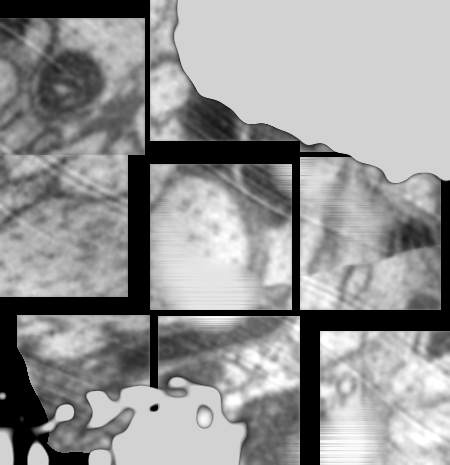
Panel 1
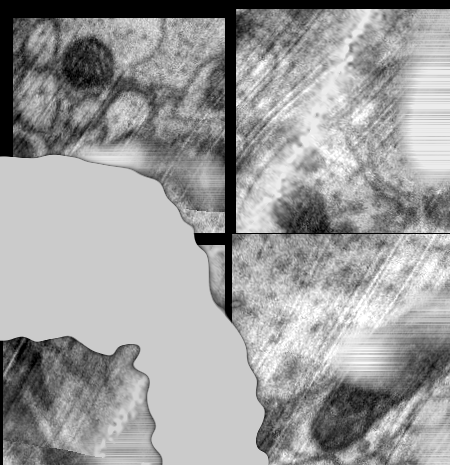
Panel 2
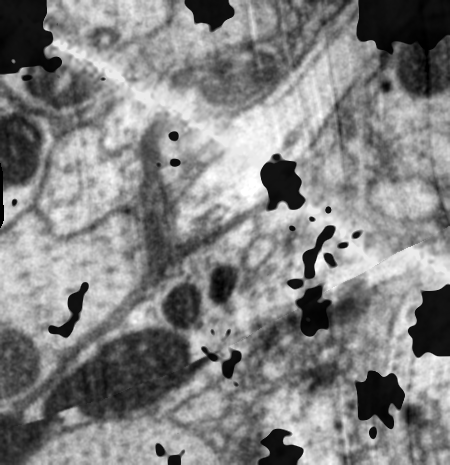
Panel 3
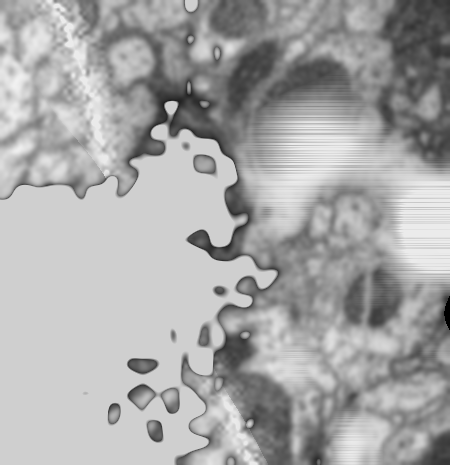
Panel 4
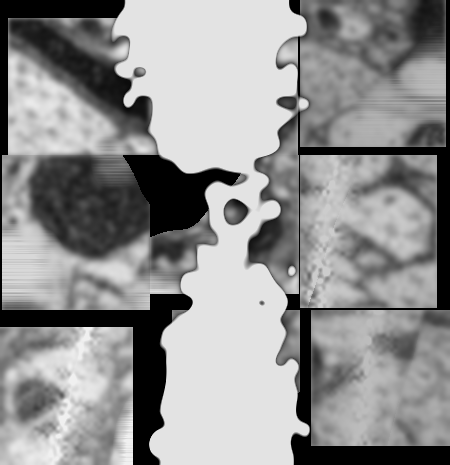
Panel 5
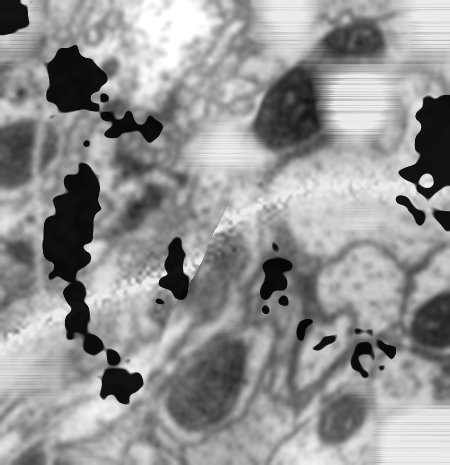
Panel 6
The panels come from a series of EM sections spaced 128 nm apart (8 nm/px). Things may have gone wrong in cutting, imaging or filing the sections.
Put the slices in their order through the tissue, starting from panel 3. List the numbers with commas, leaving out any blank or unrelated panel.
3, 6, 2, 4, 5, 1

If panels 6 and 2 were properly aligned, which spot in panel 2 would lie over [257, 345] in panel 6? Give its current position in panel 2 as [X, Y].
[187, 113]

